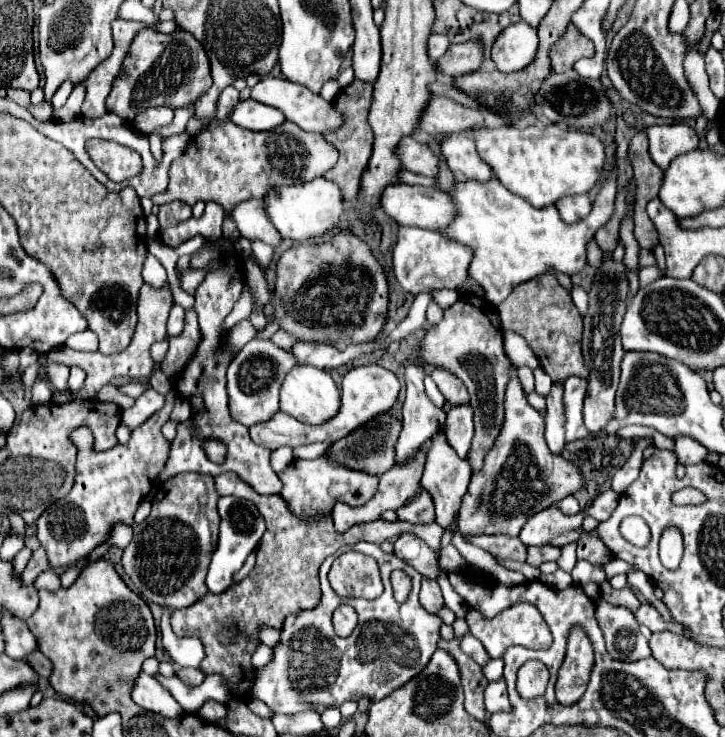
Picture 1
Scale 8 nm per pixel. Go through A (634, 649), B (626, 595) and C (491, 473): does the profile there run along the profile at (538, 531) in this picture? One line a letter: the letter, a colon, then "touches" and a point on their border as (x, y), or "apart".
A: apart
B: apart
C: touches (535, 514)

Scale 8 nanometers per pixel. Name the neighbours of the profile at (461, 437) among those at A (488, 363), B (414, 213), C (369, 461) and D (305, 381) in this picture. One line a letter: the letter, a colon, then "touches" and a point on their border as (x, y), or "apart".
A: touches (473, 430)
B: apart
C: apart
D: apart

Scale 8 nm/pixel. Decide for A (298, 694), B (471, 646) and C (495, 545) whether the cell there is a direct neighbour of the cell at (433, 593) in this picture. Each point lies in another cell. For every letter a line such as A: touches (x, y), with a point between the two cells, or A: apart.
A: touches (420, 599)
B: apart
C: apart

